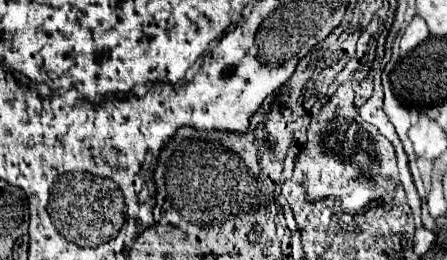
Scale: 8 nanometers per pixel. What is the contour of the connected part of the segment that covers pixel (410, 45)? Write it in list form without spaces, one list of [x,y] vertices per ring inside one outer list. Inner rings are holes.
[[[415,16],[409,26],[405,28],[403,36],[401,36],[401,54],[413,50],[417,44],[421,44],[425,38],[429,36],[429,28],[425,26],[425,20],[421,20],[421,16]]]

